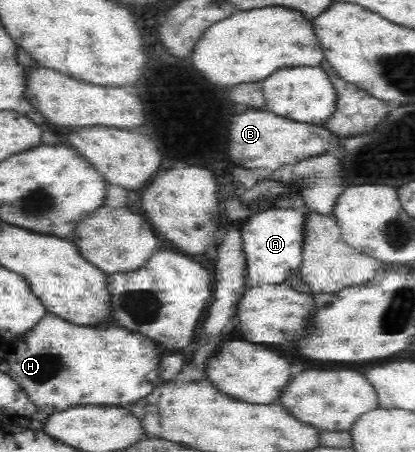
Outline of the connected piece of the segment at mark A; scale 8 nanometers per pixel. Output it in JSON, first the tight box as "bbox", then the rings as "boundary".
{"bbox":[237,208,304,285],"boundary":[[[266,208],[266,211],[252,213],[240,222],[240,227],[237,227],[240,232],[240,251],[250,285],[283,283],[289,272],[298,268],[302,259],[303,221],[304,215],[294,209]]]}

